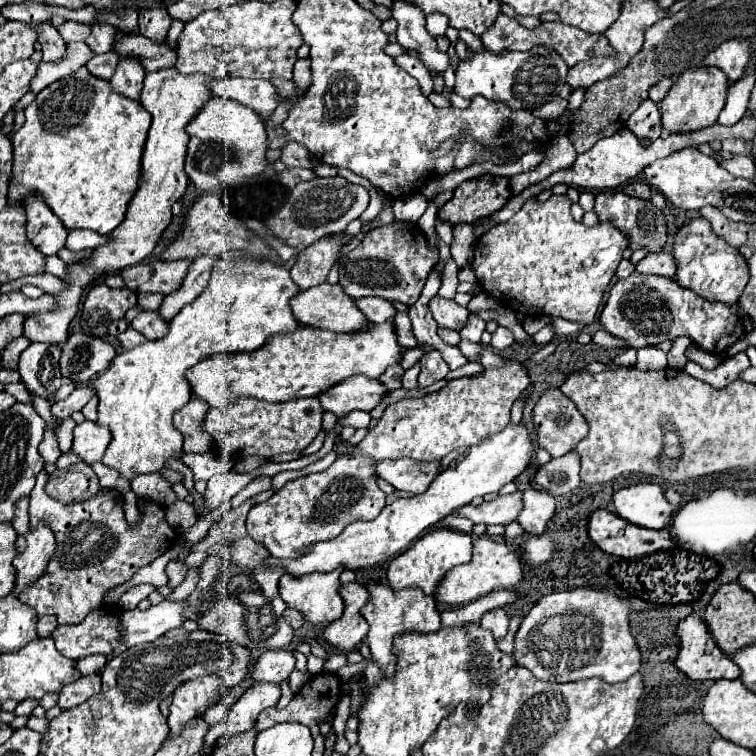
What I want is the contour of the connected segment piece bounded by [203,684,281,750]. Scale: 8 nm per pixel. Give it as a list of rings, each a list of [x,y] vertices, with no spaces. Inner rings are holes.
[[[259,684],[259,686],[249,688],[231,706],[227,718],[221,724],[209,728],[207,738],[203,740],[203,746],[213,750],[215,742],[219,742],[219,738],[227,738],[227,736],[243,734],[245,730],[253,730],[255,718],[261,714],[261,710],[275,706],[279,698],[281,698],[281,690],[275,684]]]

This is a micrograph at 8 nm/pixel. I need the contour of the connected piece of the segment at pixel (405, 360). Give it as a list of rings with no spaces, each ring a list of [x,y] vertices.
[[[417,346],[413,349],[405,351],[403,354],[403,358],[401,358],[401,362],[399,363],[404,370],[412,367],[416,362],[418,362],[423,356],[422,350]]]

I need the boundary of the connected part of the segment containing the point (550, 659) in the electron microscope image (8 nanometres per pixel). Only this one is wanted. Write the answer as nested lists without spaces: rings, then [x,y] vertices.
[[[575,588],[547,594],[529,610],[515,634],[515,662],[545,682],[575,682],[591,676],[609,684],[623,682],[641,666],[629,630],[629,610],[629,602],[609,590]]]

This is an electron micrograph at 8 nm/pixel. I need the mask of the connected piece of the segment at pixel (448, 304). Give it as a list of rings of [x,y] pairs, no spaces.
[[[439,294],[431,298],[429,310],[431,310],[431,314],[439,326],[451,328],[451,330],[461,330],[467,322],[467,316],[469,316],[467,308],[459,306],[455,300],[441,298]]]

